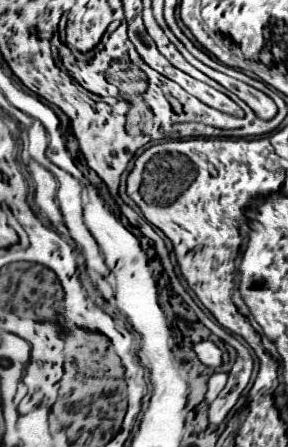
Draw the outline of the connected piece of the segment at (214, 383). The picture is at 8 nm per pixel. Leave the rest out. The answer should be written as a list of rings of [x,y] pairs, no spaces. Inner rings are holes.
[[[214,373],[214,375],[210,375],[210,379],[208,379],[208,391],[206,391],[206,403],[212,403],[218,397],[218,393],[226,385],[226,379],[228,379],[226,373]]]

